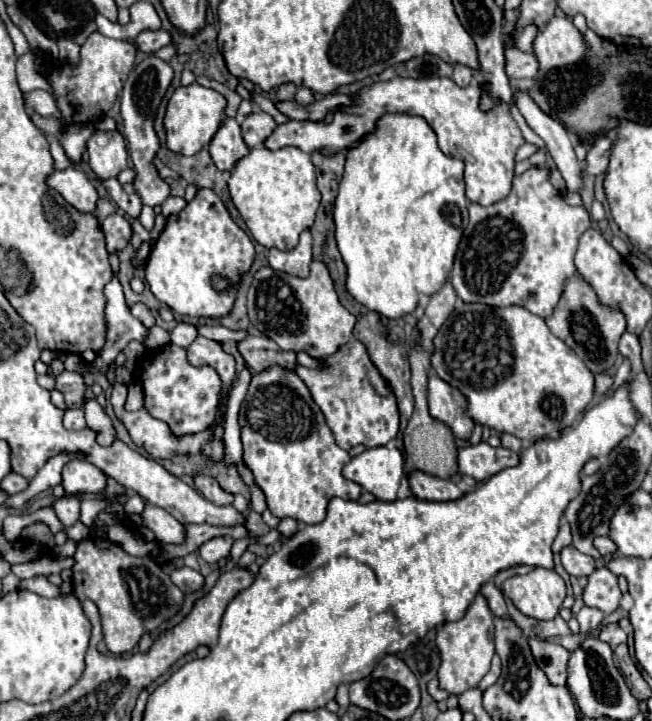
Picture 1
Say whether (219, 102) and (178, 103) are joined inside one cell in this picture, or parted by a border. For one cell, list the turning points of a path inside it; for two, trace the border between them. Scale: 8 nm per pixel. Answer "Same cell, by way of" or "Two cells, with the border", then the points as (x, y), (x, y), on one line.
Same cell, by way of (198, 104)

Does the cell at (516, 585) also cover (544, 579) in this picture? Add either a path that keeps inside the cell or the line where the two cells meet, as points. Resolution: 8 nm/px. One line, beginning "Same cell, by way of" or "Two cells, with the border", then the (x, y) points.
Same cell, by way of (529, 578)

